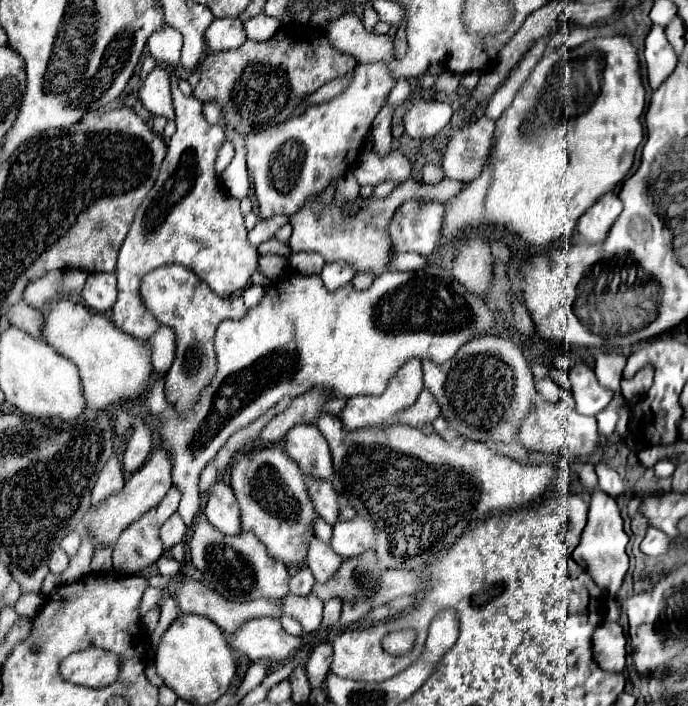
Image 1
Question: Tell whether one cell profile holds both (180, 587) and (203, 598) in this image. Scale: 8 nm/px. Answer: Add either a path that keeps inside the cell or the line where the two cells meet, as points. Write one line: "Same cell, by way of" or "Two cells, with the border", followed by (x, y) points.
Same cell, by way of (191, 592)

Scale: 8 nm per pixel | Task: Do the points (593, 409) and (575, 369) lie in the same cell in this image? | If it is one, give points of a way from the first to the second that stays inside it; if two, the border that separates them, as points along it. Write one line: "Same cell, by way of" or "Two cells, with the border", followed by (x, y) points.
Same cell, by way of (578, 389)

